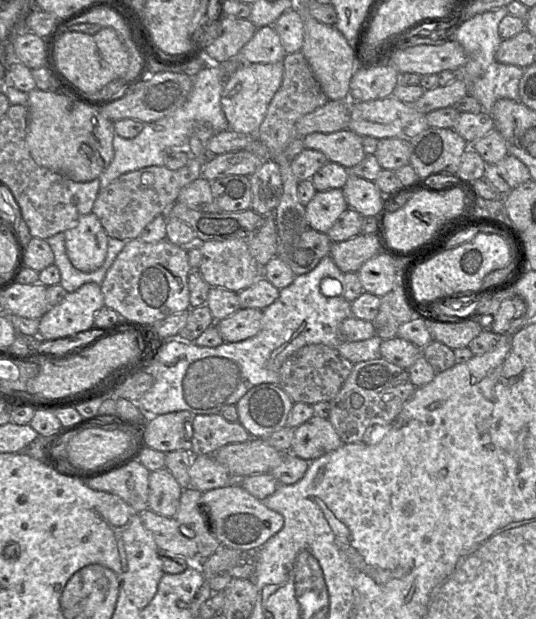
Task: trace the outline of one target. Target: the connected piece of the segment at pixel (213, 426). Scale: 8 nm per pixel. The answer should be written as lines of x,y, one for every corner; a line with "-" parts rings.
221,414
195,415
193,419
192,455
210,455
231,443
249,440
251,435
240,422
229,422

